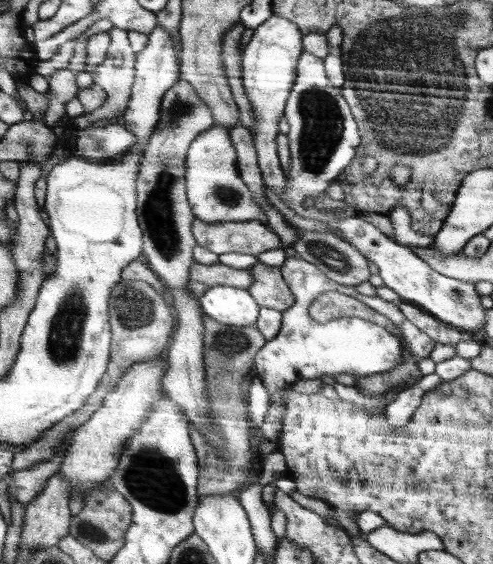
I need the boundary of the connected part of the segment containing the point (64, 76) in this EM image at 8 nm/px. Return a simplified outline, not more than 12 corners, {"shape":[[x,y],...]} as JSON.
{"shape":[[70,68],[49,78],[52,105],[45,122],[69,121],[68,103],[79,97],[78,74]]}

